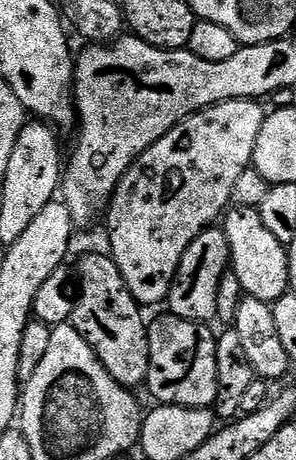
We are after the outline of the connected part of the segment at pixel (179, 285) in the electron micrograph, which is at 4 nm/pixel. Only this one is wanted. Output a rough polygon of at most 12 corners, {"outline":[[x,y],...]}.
{"outline":[[224,229],[183,252],[169,289],[172,317],[212,323],[230,269]]}

